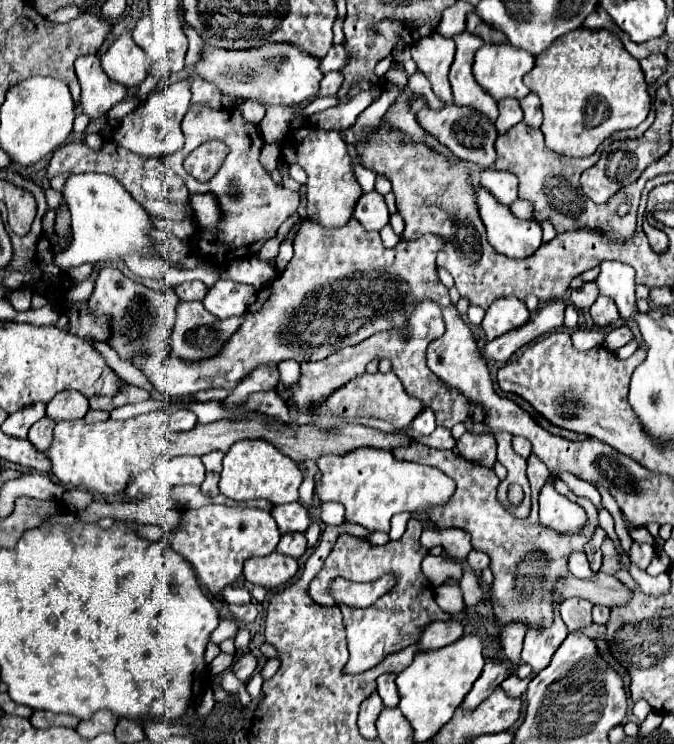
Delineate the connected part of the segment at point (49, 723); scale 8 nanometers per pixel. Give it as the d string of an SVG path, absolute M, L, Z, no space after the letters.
M36 710L30 716L30 722L36 728L52 728L52 726L70 726L70 728L76 728L76 724L80 720L76 716L68 716L68 714L54 714L54 712L46 712L46 710Z

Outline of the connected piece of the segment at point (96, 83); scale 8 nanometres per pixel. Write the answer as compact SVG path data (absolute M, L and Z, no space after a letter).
M96 54L76 60L76 76L82 86L82 108L90 118L106 114L126 98L126 88L104 74Z

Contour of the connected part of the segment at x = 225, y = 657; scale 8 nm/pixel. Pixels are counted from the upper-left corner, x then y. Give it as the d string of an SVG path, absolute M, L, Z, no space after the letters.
M220 652L214 660L212 660L212 664L208 665L209 672L224 672L228 666L230 666L230 662L233 661L233 655L226 654L224 652Z

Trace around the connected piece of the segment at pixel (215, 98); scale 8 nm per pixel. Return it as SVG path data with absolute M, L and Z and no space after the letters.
M196 78L192 82L192 104L208 104L210 108L222 108L222 92L214 84Z

